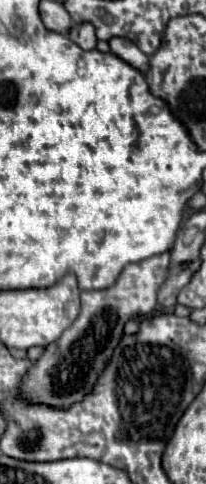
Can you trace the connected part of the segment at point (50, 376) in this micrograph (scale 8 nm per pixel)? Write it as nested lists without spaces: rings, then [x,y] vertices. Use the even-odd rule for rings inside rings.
[[[169,253],[149,257],[141,263],[127,265],[119,275],[119,281],[103,291],[81,293],[81,313],[69,329],[57,339],[57,349],[45,349],[41,359],[33,365],[21,383],[23,397],[33,403],[45,403],[51,407],[69,407],[81,401],[95,385],[97,375],[105,369],[113,349],[123,335],[123,325],[129,319],[149,315],[157,303],[157,291],[167,279]]]

